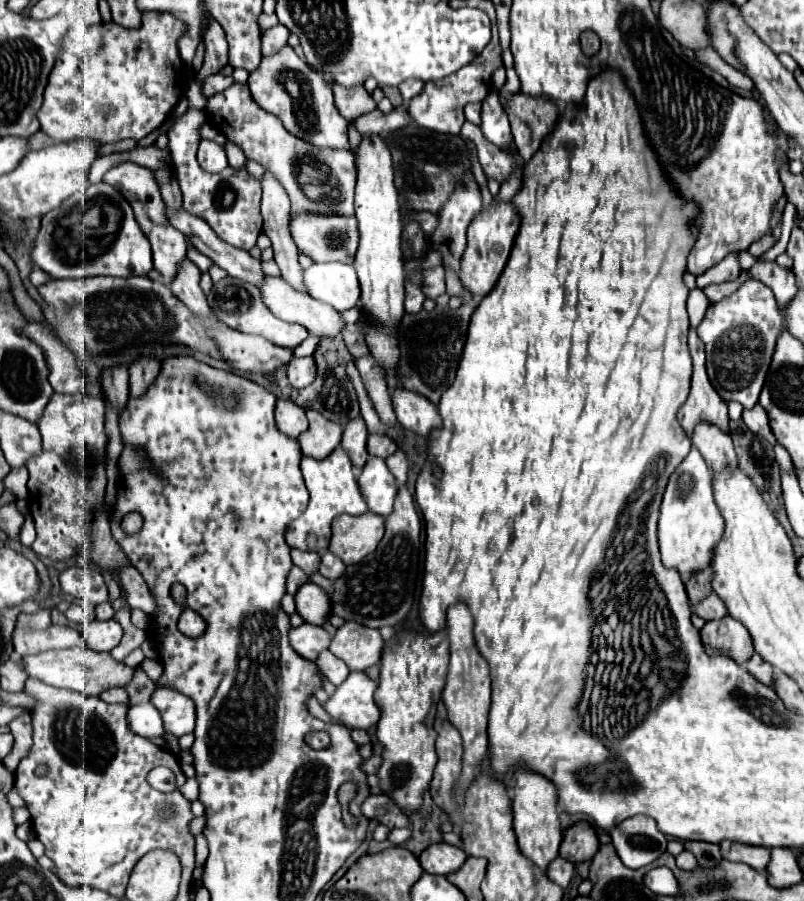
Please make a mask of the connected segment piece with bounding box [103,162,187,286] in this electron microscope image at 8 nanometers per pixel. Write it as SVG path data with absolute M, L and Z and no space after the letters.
M121 162L113 168L109 168L103 176L103 182L117 188L123 198L131 204L133 212L135 212L135 220L139 222L141 230L147 234L149 242L151 242L151 248L153 248L153 266L155 270L161 274L163 278L163 284L171 286L171 280L177 276L177 270L179 270L179 264L185 260L185 252L187 252L187 242L185 242L185 236L175 230L167 216L165 216L165 202L159 194L159 186L153 178L153 172L145 166L139 166L135 162Z

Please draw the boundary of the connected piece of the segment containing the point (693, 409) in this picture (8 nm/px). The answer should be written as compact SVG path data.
M691 330L689 338L689 352L693 356L693 378L691 378L691 392L683 408L679 410L679 422L683 430L691 436L693 426L697 422L711 422L729 432L729 418L727 418L727 404L715 388L711 386L707 372L705 372L705 352L703 342L697 338L697 330Z

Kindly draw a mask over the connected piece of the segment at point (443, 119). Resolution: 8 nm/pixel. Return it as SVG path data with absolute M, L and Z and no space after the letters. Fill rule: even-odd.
M493 28L493 38L487 44L487 48L467 66L463 66L459 72L453 72L451 76L443 78L443 80L435 80L435 82L427 82L423 92L419 96L415 96L409 102L409 116L415 124L423 126L423 128L431 128L433 132L443 132L443 134L459 134L461 126L465 122L463 116L463 108L467 102L481 102L489 88L491 88L491 76L493 72L503 66L501 62L501 46L499 46L499 38L497 32Z

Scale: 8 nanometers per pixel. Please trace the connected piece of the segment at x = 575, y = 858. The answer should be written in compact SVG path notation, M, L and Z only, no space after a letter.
M579 822L565 830L559 854L565 860L577 864L583 860L591 860L597 850L599 850L599 840L593 826L589 826L587 822Z

